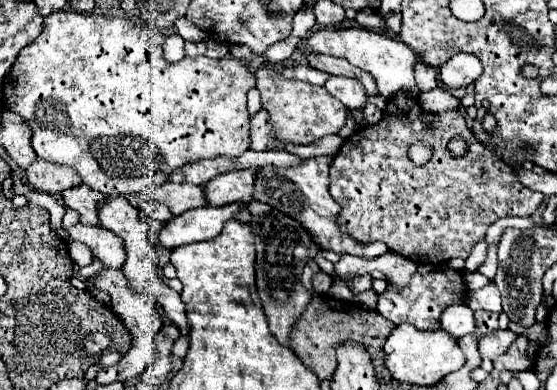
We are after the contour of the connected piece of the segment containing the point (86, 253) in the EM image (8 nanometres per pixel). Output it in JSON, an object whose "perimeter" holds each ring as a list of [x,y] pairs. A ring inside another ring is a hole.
{"perimeter":[[[70,242],[68,244],[68,252],[70,252],[70,258],[80,266],[82,262],[92,262],[94,256],[90,252],[90,248],[86,248],[82,242]]]}

